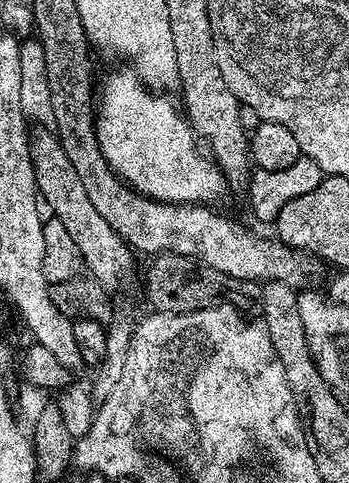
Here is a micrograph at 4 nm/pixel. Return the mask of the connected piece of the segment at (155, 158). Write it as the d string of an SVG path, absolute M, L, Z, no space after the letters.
M122 68L123 70L115 70L103 82L103 95L98 95L97 109L95 111L95 135L97 136L97 144L101 148L101 152L105 156L105 160L109 164L109 168L119 178L123 179L126 185L131 189L136 190L138 194L144 194L146 198L155 198L159 202L173 202L176 204L211 204L215 197L218 196L222 190L228 189L228 184L223 178L222 172L215 164L215 159L208 156L201 149L200 139L197 137L194 130L191 129L191 123L187 121L186 117L181 113L180 107L175 106L170 102L170 97L164 96L159 92L152 92L146 85L137 77L135 71L130 68Z

